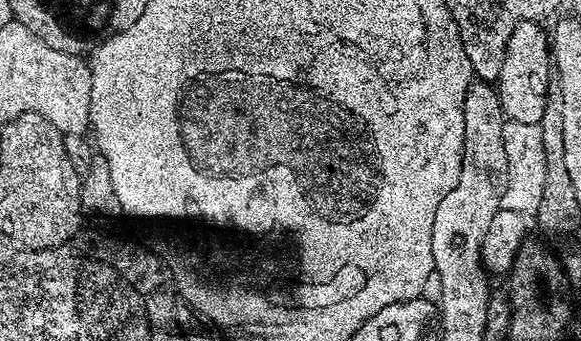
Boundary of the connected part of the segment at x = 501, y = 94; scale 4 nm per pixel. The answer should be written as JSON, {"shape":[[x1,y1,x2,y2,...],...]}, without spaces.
{"shape":[[523,21,515,25,507,41,499,77,495,81,497,98,506,120,540,124,551,95,551,39,540,22]]}

